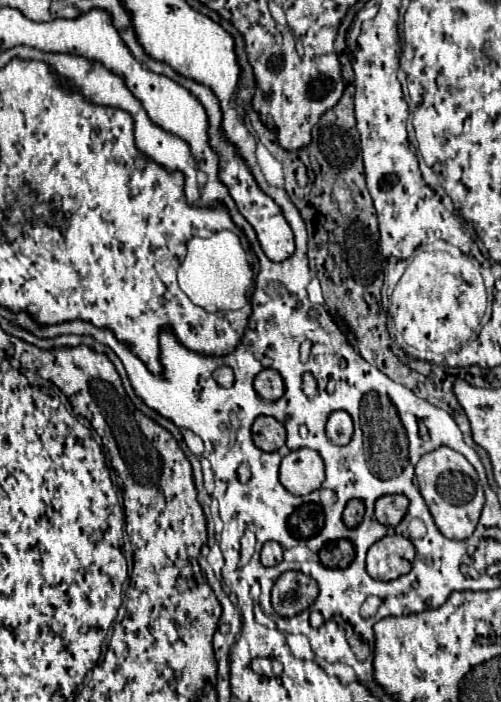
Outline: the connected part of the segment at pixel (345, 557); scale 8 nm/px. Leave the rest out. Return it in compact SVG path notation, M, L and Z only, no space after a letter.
M339 539L339 541L329 541L327 545L319 551L319 555L321 555L319 563L323 563L325 567L347 567L351 557L355 555L351 541Z

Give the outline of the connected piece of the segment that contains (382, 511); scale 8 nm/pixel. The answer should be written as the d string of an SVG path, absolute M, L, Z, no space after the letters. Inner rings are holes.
M383 495L375 503L375 517L385 527L397 527L407 515L409 499L405 495Z

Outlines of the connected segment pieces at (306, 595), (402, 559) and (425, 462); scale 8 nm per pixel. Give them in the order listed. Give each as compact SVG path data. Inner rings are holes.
M285 571L273 585L271 601L273 609L281 617L293 617L299 611L313 605L317 597L317 585L301 571Z
M385 535L367 553L367 573L379 581L407 575L413 567L415 547L403 535Z
M439 447L435 451L425 453L419 459L415 467L415 477L417 477L419 491L435 519L437 529L449 539L459 539L459 541L469 539L479 523L479 515L485 505L483 485L473 465L455 449Z

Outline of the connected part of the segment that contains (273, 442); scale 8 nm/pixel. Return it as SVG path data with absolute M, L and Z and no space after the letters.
M259 415L253 423L253 441L263 451L283 451L285 449L285 427L273 417Z

